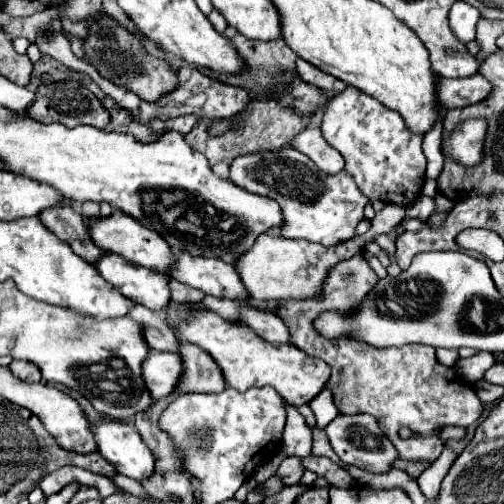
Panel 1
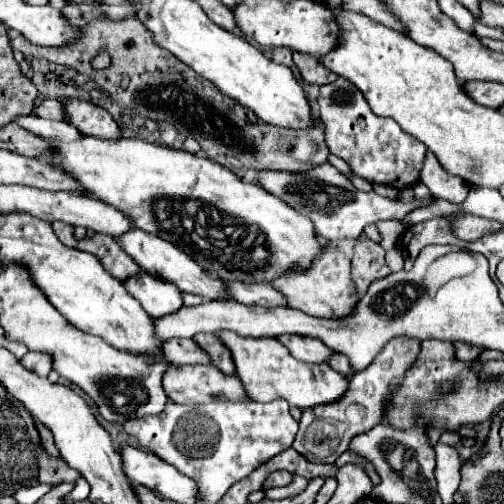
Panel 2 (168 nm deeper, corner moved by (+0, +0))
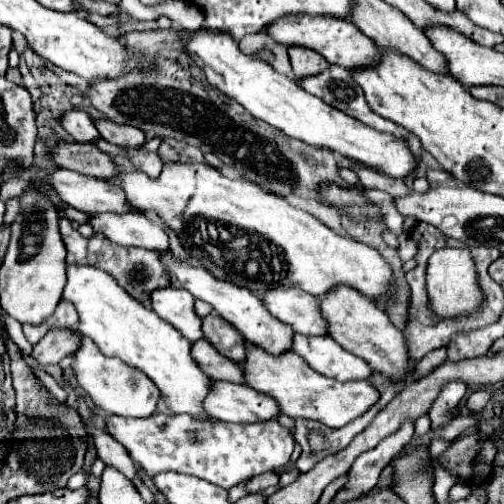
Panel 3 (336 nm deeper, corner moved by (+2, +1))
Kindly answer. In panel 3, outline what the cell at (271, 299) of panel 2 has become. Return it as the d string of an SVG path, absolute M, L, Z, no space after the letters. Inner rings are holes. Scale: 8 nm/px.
M271 288L263 294L261 302L277 320L289 324L295 332L309 336L327 334L317 298L299 288Z

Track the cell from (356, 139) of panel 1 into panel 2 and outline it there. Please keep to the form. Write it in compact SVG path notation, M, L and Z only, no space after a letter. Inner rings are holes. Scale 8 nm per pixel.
M337 77L335 83L323 85L317 103L329 151L347 161L355 175L369 183L381 183L395 189L405 189L419 181L427 147L413 135L407 135L393 119L377 117L363 93L351 81Z

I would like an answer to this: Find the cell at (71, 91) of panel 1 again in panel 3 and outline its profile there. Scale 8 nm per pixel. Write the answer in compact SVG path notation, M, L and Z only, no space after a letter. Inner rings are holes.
M105 118L93 120L93 124L99 130L101 138L105 138L109 144L115 144L121 148L129 148L129 146L133 148L133 146L141 146L141 142L145 142L145 134L141 130L137 130L135 126L115 124Z

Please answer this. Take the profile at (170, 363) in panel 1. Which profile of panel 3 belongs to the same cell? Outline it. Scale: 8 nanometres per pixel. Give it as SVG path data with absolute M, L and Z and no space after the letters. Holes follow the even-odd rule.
M215 380L209 384L203 408L209 416L225 422L259 422L281 414L273 398L235 382Z

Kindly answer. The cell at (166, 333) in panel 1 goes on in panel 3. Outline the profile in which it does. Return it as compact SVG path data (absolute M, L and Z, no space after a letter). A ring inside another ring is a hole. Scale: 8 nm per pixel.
M203 338L191 344L191 356L193 360L199 364L199 368L215 378L215 380L229 380L229 382L243 382L243 374L241 374L241 364L229 362L225 356L217 354L217 350L213 350L213 346L209 342L205 342Z

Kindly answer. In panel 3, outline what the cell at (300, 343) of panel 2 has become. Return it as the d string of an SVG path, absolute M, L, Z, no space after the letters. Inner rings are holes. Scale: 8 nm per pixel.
M293 334L293 352L297 352L319 374L339 382L367 380L371 376L371 368L365 360L345 352L329 336Z

